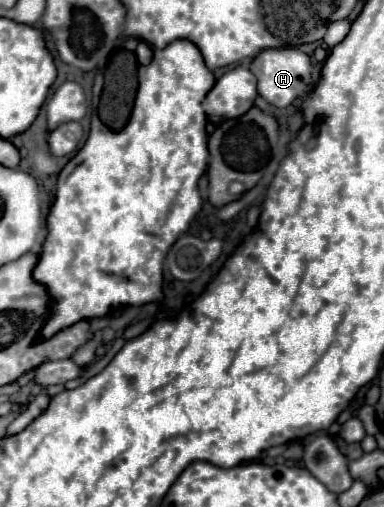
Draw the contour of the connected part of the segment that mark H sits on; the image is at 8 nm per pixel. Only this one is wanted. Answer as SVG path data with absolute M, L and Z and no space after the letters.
M296 47L269 48L262 50L250 64L250 70L258 78L258 94L276 108L290 106L312 82L310 56Z

